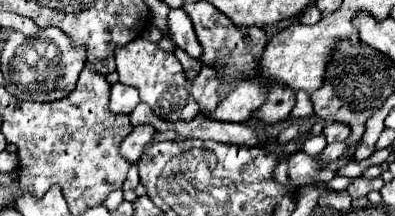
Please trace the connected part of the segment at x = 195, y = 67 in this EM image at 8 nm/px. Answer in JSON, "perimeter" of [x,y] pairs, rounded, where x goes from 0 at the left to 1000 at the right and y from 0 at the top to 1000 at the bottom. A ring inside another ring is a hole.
{"perimeter":[[[446,218],[446,227],[441,227],[441,255],[446,255],[446,273],[461,292],[461,310],[466,310],[466,338],[471,338],[476,375],[486,375],[486,366],[506,338],[511,292],[506,292],[501,273],[476,264],[476,255],[471,255],[471,236],[456,236],[456,218]]]}

